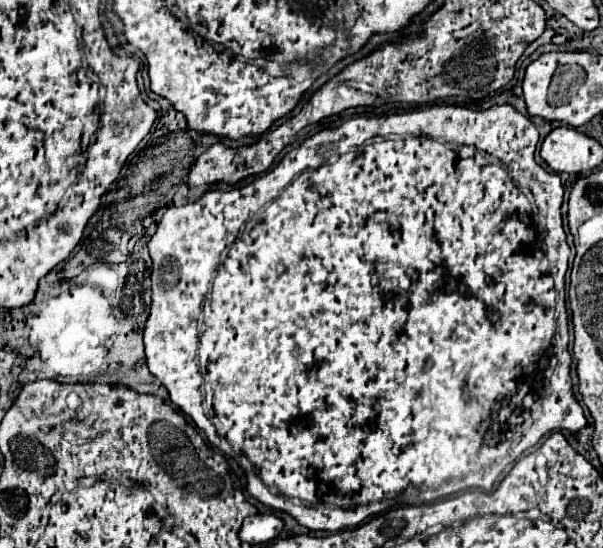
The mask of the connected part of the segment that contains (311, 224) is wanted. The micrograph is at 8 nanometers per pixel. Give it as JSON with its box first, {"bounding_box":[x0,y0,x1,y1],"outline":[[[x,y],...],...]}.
{"bounding_box":[143,104,587,532],"outline":[[[495,104],[487,110],[469,110],[458,105],[429,105],[412,112],[380,116],[359,116],[347,120],[339,127],[327,128],[317,132],[315,136],[307,138],[301,148],[291,150],[281,158],[281,162],[269,170],[265,176],[255,178],[253,182],[233,188],[233,190],[207,190],[199,200],[187,202],[185,206],[171,206],[163,214],[157,232],[149,240],[149,254],[153,260],[153,302],[151,302],[149,320],[143,330],[145,338],[145,356],[149,372],[167,388],[171,402],[187,414],[199,430],[205,432],[207,440],[221,450],[223,454],[239,460],[245,458],[245,478],[247,478],[247,492],[257,498],[263,506],[281,510],[291,514],[299,524],[307,526],[309,530],[329,530],[339,532],[347,526],[357,526],[365,520],[367,514],[361,514],[363,518],[355,518],[355,512],[359,506],[367,506],[381,500],[411,500],[415,504],[431,502],[435,498],[443,498],[461,490],[479,488],[489,492],[497,480],[497,476],[519,456],[523,456],[525,450],[533,448],[543,434],[551,430],[581,430],[587,424],[582,406],[579,406],[573,382],[571,382],[571,354],[567,350],[567,338],[569,338],[569,322],[567,322],[567,310],[565,307],[565,274],[568,269],[568,257],[570,248],[567,243],[567,235],[561,222],[561,204],[563,204],[564,185],[557,174],[545,172],[535,162],[535,146],[537,146],[539,134],[533,122],[519,114],[511,104]]]}

